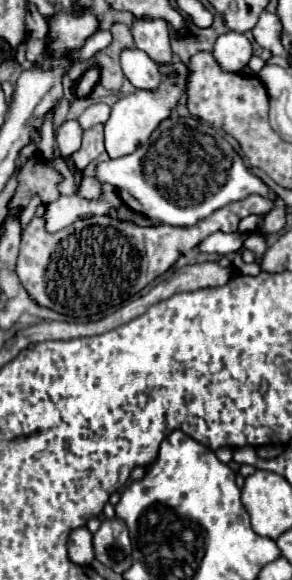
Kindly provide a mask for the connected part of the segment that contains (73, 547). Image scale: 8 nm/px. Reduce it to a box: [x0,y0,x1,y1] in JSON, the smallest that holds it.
[68,526,94,564]

